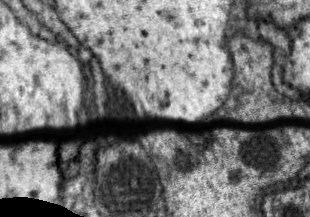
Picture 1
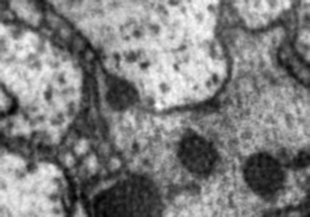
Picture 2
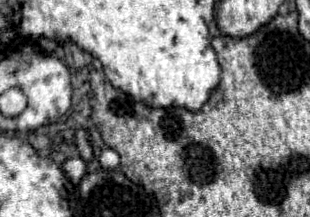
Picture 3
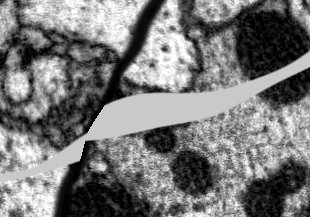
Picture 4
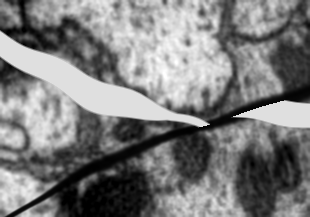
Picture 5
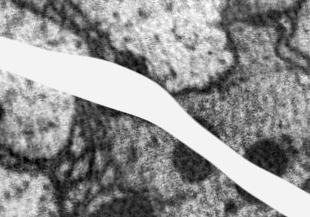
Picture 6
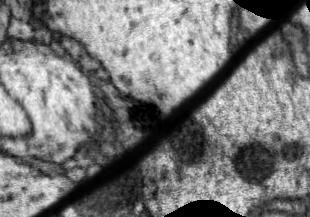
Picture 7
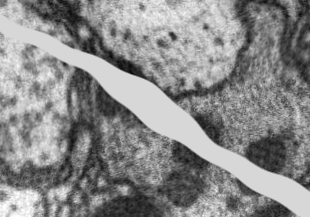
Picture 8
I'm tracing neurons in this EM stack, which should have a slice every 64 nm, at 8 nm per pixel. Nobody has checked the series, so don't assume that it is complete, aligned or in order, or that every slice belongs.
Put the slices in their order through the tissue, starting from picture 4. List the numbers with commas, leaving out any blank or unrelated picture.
4, 3, 5, 7, 2, 6, 1, 8

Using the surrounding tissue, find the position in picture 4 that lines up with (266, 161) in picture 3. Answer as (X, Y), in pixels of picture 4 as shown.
(258, 171)

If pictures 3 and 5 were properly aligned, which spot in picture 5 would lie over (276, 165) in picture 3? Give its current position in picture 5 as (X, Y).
(265, 169)

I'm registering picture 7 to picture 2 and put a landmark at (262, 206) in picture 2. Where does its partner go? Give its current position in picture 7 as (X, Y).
(249, 191)

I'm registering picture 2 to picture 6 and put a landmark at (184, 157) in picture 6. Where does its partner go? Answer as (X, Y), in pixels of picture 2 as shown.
(188, 148)

